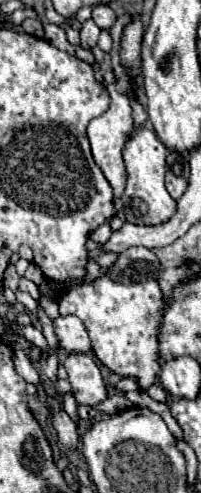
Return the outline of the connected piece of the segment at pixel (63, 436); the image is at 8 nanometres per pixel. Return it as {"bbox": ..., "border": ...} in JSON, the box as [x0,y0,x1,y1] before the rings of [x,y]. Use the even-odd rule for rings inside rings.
{"bbox":[52,409,78,449],"border":[[[60,409],[56,413],[52,413],[52,425],[56,429],[58,441],[66,447],[66,449],[76,449],[78,447],[78,431],[76,431],[76,423],[70,419],[70,415]]]}

